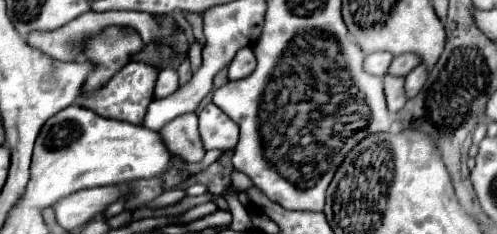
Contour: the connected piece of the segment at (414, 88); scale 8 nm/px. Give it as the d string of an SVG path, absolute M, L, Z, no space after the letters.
M417 65L417 69L413 69L413 71L407 75L407 81L405 81L405 93L407 93L407 97L417 95L417 91L425 85L427 75L429 75L429 73L427 73L425 65Z

